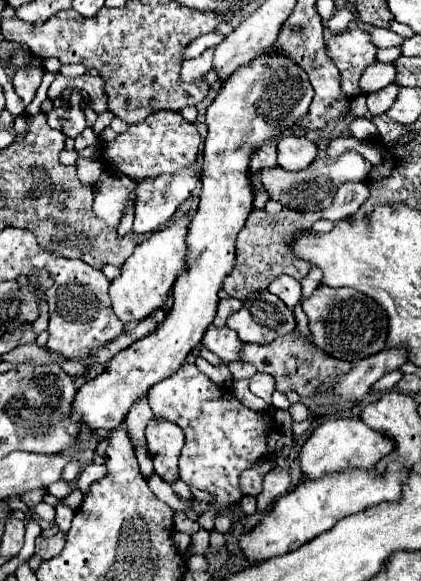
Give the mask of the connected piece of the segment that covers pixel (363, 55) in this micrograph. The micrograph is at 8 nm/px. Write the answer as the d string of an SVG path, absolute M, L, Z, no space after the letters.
M347 29L327 41L327 55L341 71L341 87L347 97L361 95L359 79L369 65L377 63L377 51L379 47L363 29Z

